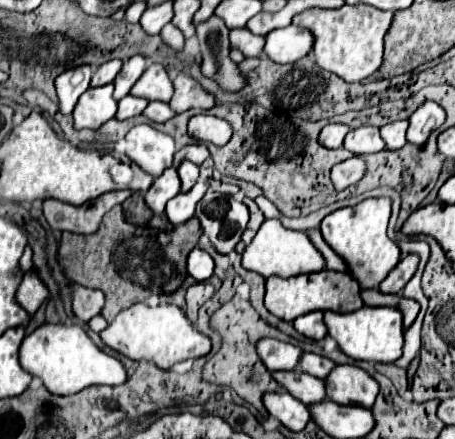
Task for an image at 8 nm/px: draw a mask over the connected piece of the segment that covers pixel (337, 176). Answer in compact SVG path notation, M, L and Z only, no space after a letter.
M355 155L355 157L351 157L347 161L341 161L341 163L337 163L333 167L331 181L341 191L341 189L345 189L345 187L349 187L353 183L359 183L365 177L365 173L367 173L365 159L361 159L361 157Z

